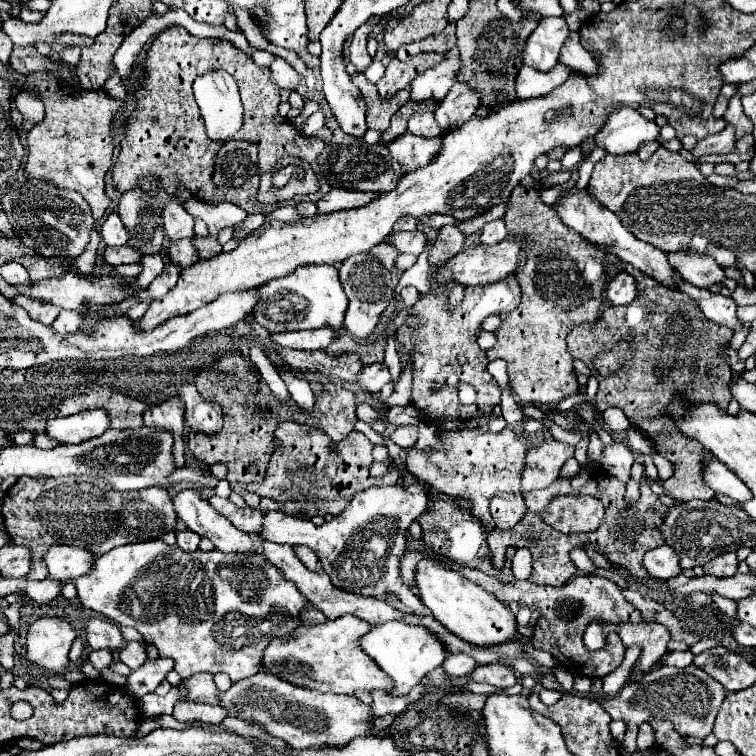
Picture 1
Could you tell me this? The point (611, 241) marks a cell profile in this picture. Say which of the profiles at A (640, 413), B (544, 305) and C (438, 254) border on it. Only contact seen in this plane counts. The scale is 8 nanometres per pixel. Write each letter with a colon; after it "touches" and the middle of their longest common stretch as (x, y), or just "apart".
A: touches (660, 283)
B: touches (577, 231)
C: apart

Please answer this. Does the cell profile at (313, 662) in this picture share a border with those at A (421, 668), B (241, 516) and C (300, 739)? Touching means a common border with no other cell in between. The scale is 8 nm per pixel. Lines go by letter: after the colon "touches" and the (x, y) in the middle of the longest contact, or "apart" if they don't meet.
A: touches (373, 659)
B: apart
C: touches (305, 687)

